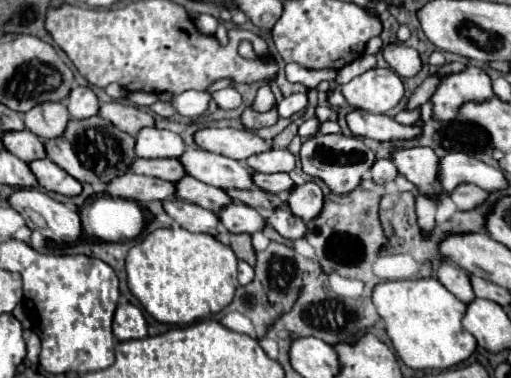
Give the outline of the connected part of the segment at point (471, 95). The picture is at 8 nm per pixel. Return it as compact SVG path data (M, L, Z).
M468 67L462 73L452 73L446 79L442 79L440 87L436 89L430 101L434 103L436 119L452 121L458 115L458 107L464 101L484 101L492 95L494 93L490 77L478 67Z

